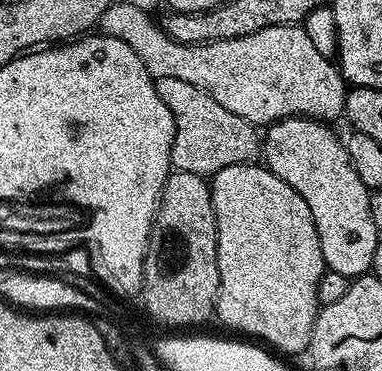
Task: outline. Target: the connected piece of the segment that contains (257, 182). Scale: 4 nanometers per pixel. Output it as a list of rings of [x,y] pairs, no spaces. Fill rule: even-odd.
[[[257,162],[236,164],[219,170],[211,177],[211,187],[217,223],[219,266],[216,319],[234,328],[237,331],[234,333],[264,342],[278,353],[304,353],[309,347],[313,323],[319,311],[319,278],[323,278],[327,271],[323,250],[319,246],[319,234],[315,230],[315,218],[311,218],[307,202],[303,202],[303,198],[299,198],[299,194],[295,194],[295,190],[291,190],[283,178]]]

